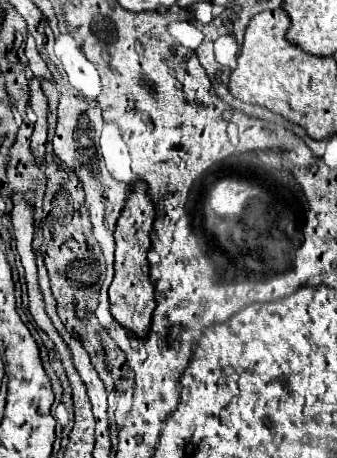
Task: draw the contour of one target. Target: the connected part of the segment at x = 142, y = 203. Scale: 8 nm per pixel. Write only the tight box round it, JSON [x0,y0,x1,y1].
[108,183,154,339]

